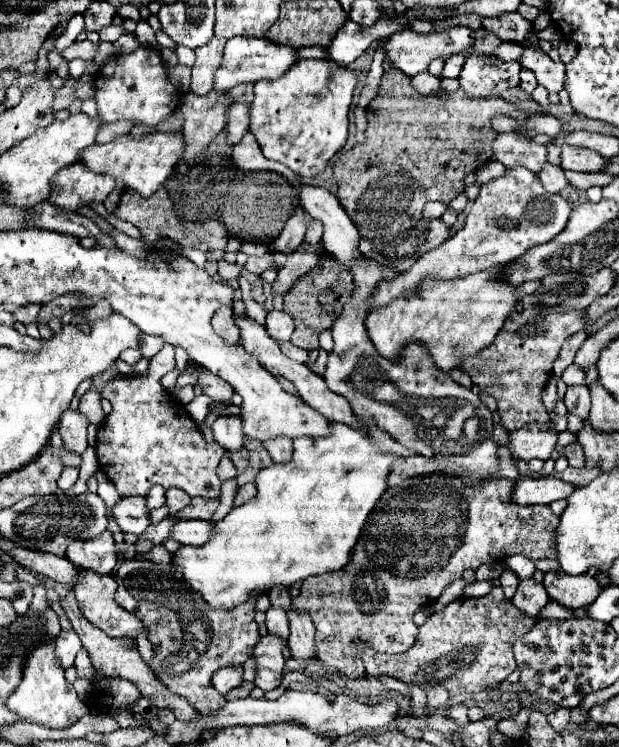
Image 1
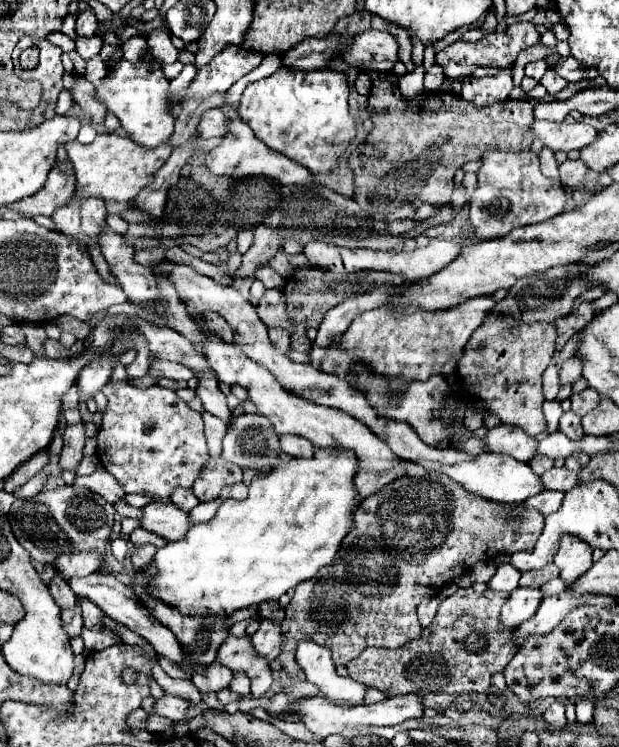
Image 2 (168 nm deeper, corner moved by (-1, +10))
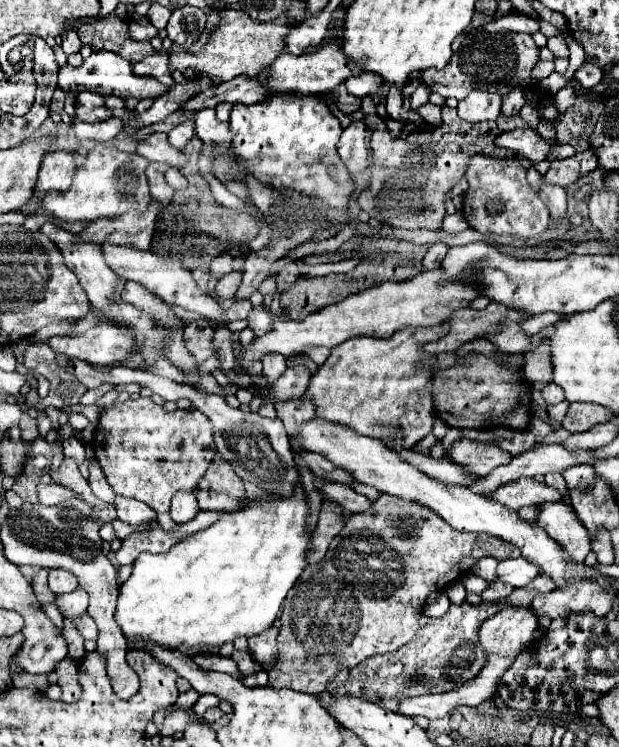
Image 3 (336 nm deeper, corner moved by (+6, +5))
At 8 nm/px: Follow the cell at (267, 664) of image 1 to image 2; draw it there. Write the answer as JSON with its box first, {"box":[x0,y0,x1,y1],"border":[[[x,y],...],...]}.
{"box":[217,634,273,698],"border":[[[247,634],[243,638],[229,636],[221,644],[217,660],[233,672],[247,672],[247,676],[251,678],[249,698],[261,698],[273,682],[273,670],[269,668],[269,662],[265,662],[265,658],[261,658],[257,650],[249,646]]]}

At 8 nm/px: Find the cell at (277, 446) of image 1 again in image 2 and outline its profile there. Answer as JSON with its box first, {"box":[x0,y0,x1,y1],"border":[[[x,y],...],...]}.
{"box":[279,434,313,458],"border":[[[285,434],[279,438],[281,442],[281,450],[289,456],[295,456],[295,458],[309,458],[313,456],[313,444],[301,436],[291,436],[291,434]]]}

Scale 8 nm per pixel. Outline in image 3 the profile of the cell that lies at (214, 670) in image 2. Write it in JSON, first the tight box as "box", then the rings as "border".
{"box":[174,689,198,709],"border":[[[190,689],[190,691],[186,691],[186,693],[180,693],[180,697],[176,699],[176,703],[174,703],[174,707],[178,707],[178,709],[190,709],[196,701],[198,701],[198,691],[194,691],[194,689]]]}

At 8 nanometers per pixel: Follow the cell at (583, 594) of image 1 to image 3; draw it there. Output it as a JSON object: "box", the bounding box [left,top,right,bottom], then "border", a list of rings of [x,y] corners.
{"box":[536,501,590,563],"border":[[[564,501],[542,503],[540,513],[536,517],[536,525],[548,531],[548,535],[554,541],[562,543],[562,547],[566,549],[572,561],[582,563],[584,557],[588,555],[590,535],[586,527],[582,527],[578,517],[574,515],[574,509],[568,503]]]}

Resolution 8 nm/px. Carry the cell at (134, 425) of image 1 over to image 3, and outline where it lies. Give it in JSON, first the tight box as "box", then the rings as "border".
{"box":[94,397,216,513],"border":[[[150,397],[128,399],[124,403],[116,401],[110,407],[106,407],[106,411],[100,417],[94,455],[102,467],[108,483],[112,485],[114,493],[144,501],[156,513],[168,513],[174,493],[194,491],[198,487],[198,481],[206,473],[206,469],[216,453],[212,433],[214,433],[214,429],[212,429],[210,419],[206,419],[206,415],[196,409],[166,411],[162,405],[156,405]]]}

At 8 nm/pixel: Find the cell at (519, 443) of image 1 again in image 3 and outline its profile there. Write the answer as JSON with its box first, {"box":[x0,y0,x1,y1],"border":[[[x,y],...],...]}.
{"box":[444,439,512,475],"border":[[[456,439],[448,449],[444,449],[444,457],[452,463],[462,465],[472,475],[488,475],[492,469],[512,459],[512,455],[502,451],[500,447],[468,439]]]}

